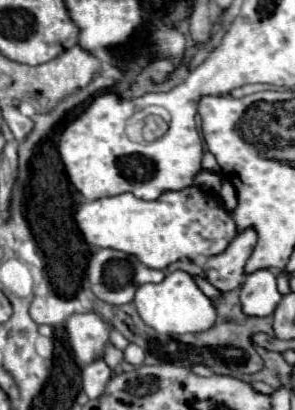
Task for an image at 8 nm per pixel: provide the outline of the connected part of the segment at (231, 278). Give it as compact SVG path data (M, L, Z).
M246 229L240 235L236 235L236 239L228 245L228 249L224 253L214 255L206 261L206 265L204 265L206 277L216 289L226 293L244 283L244 277L246 277L244 265L246 265L248 257L252 255L256 239L258 239L256 231Z

